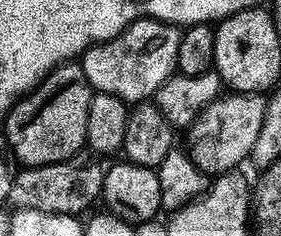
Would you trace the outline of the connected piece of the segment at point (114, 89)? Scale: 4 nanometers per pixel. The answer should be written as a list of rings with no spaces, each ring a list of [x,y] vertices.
[[[137,20],[115,38],[92,44],[79,57],[83,74],[94,92],[111,94],[132,106],[156,97],[159,86],[167,77],[174,75],[179,54],[179,38],[182,29],[175,24],[164,24],[162,20]]]

